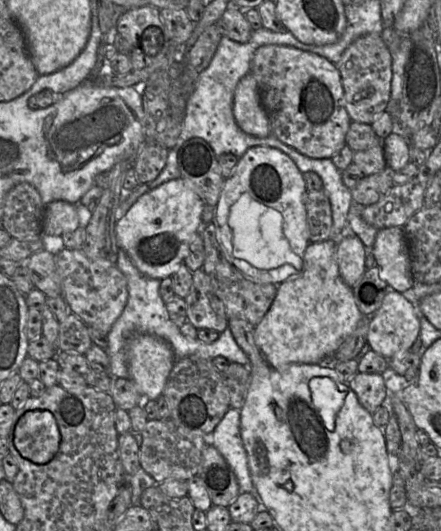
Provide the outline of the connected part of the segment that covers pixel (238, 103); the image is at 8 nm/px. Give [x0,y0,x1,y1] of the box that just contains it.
[233,73,272,138]

